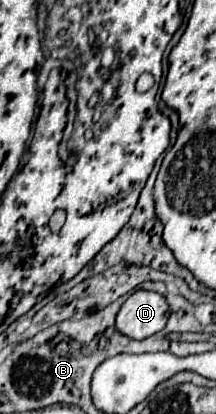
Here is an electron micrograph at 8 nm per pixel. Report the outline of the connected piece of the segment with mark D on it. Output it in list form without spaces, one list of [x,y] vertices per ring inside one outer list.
[[[135,290],[117,314],[117,330],[133,340],[145,340],[167,324],[169,304],[157,292]]]

